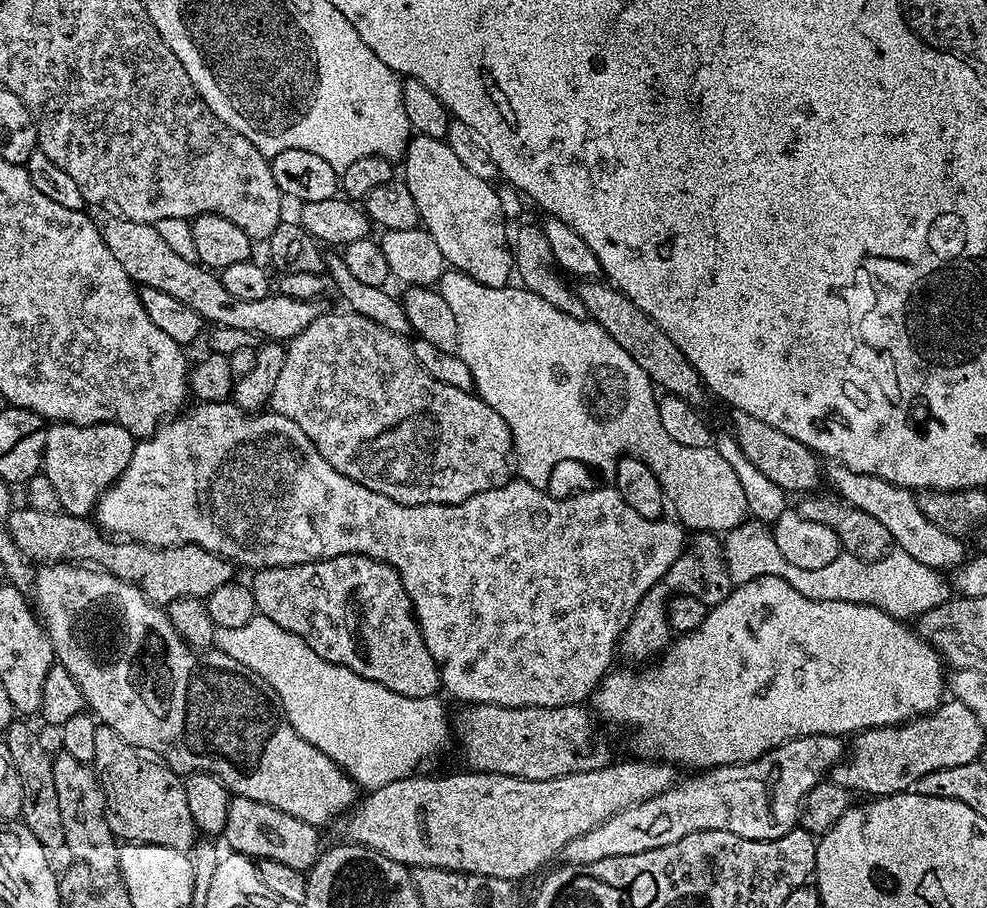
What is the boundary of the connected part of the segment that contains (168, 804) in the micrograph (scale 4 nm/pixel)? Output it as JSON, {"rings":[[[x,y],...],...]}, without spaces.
{"rings":[[[96,727],[92,764],[104,791],[106,818],[117,841],[130,844],[170,846],[170,850],[191,853],[198,833],[186,803],[181,773],[127,744],[114,730]]]}

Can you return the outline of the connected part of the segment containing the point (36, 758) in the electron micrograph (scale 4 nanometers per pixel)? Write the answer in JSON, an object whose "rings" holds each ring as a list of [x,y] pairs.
{"rings":[[[14,722],[3,733],[2,742],[8,748],[10,758],[18,770],[18,778],[22,782],[22,823],[49,850],[64,848],[64,831],[62,830],[62,813],[58,811],[58,793],[54,787],[54,770],[52,756],[42,748],[39,734],[35,727]]]}

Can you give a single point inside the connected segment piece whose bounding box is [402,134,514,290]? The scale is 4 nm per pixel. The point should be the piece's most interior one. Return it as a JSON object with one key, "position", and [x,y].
{"position":[462,212]}

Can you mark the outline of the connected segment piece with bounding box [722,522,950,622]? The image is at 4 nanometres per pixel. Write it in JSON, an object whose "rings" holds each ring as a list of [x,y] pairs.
{"rings":[[[745,522],[741,526],[727,531],[722,540],[724,546],[724,560],[728,564],[728,576],[732,579],[733,585],[745,584],[754,578],[763,576],[773,576],[782,578],[794,590],[798,590],[806,598],[811,600],[825,600],[826,602],[854,602],[855,604],[865,604],[881,608],[886,614],[890,614],[895,620],[905,622],[913,618],[926,614],[926,610],[934,610],[942,606],[950,599],[950,584],[944,580],[939,571],[930,566],[925,566],[923,562],[918,562],[918,558],[910,558],[910,554],[899,550],[893,550],[886,554],[884,560],[859,560],[853,556],[842,554],[830,562],[830,566],[822,566],[822,570],[802,570],[802,566],[794,566],[786,562],[782,550],[778,550],[778,542],[774,542],[772,529],[764,523]]]}

